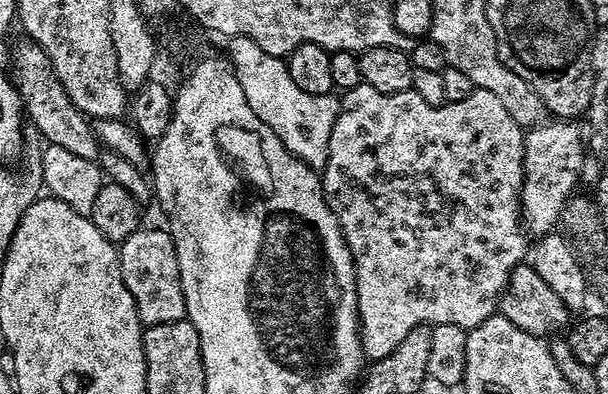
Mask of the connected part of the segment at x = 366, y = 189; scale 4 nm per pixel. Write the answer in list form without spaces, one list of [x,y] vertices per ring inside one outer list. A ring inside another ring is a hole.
[[[361,84],[345,90],[345,92],[341,94],[338,118],[336,119],[336,123],[332,123],[332,135],[328,139],[328,159],[326,160],[326,165],[320,171],[320,184],[322,187],[322,196],[325,197],[328,207],[332,211],[332,215],[336,215],[336,223],[342,229],[342,238],[354,260],[356,295],[358,296],[358,327],[362,334],[363,354],[365,354],[370,361],[379,361],[380,359],[384,359],[384,355],[392,355],[392,351],[396,351],[396,347],[400,347],[404,335],[408,335],[408,331],[412,331],[414,325],[421,325],[424,319],[430,319],[426,317],[438,317],[434,319],[458,319],[458,316],[474,316],[474,319],[485,319],[495,316],[502,295],[506,292],[506,286],[510,284],[512,271],[516,266],[523,264],[528,257],[528,241],[526,245],[528,234],[522,223],[522,176],[524,175],[525,138],[526,133],[524,132],[523,126],[518,125],[516,119],[512,119],[512,115],[508,115],[508,111],[504,108],[504,103],[500,103],[500,99],[496,99],[496,95],[492,95],[492,91],[475,89],[472,95],[468,95],[468,99],[452,101],[445,105],[424,103],[424,99],[420,99],[420,95],[416,95],[413,88],[405,89],[399,93],[385,93],[384,91],[376,91],[376,87],[368,87],[367,85]],[[462,261],[470,261],[470,273],[462,273]]]

